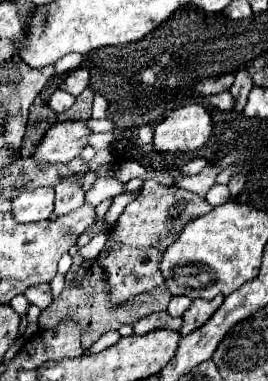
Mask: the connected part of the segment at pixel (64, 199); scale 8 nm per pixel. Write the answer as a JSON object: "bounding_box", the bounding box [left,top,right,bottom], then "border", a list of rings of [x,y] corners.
{"bounding_box":[54,177,84,215],"border":[[[74,177],[64,179],[54,189],[56,189],[56,215],[66,215],[68,211],[74,211],[76,207],[84,205],[84,191]]]}

